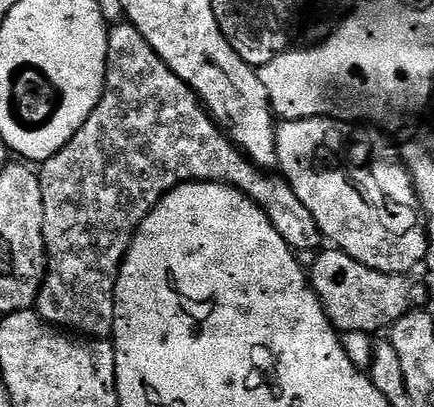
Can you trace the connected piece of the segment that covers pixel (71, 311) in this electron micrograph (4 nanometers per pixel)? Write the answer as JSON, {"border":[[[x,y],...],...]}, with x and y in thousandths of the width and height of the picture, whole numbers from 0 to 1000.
{"border":[[[290,49],[256,61],[249,74],[244,204],[235,219],[235,241],[221,256],[212,285],[203,285],[203,295],[184,314],[184,324],[175,324],[175,334],[166,334],[166,344],[157,344],[157,354],[147,364],[138,364],[138,373],[129,373],[124,388],[113,388],[111,396],[94,400],[92,435],[101,482],[101,600],[106,602],[111,651],[106,690],[88,722],[83,767],[118,801],[141,806],[152,816],[168,816],[180,826],[196,826],[207,835],[244,835],[260,823],[263,720],[272,695],[272,671],[281,656],[281,641],[290,636],[290,622],[300,614],[309,575],[323,560],[327,543],[350,521],[350,511],[359,511],[359,501],[369,501],[373,484],[403,467],[408,457],[422,457],[426,447],[505,447],[562,472],[562,482],[583,491],[613,523],[618,541],[627,541],[627,560],[636,560],[636,570],[645,570],[645,580],[654,580],[668,612],[680,619],[724,612],[730,617],[747,595],[728,541],[719,541],[719,521],[710,521],[710,511],[700,511],[700,501],[691,501],[691,482],[682,482],[682,472],[673,472],[673,462],[659,450],[657,437],[638,425],[599,415],[592,398],[583,398],[574,383],[560,378],[555,366],[541,359],[535,342],[523,334],[518,317],[495,297],[482,268],[465,258],[465,243],[452,224],[433,216],[433,206],[424,197],[415,197],[415,187],[406,177],[396,177],[396,167],[387,157],[378,157],[378,147],[369,138],[359,138],[355,106],[341,101],[336,86],[318,76],[318,66],[302,64]]]}

